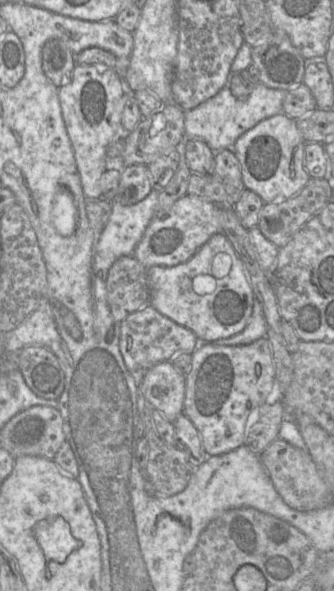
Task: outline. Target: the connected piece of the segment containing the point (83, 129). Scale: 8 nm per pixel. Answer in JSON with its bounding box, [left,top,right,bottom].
[58,65,131,199]

